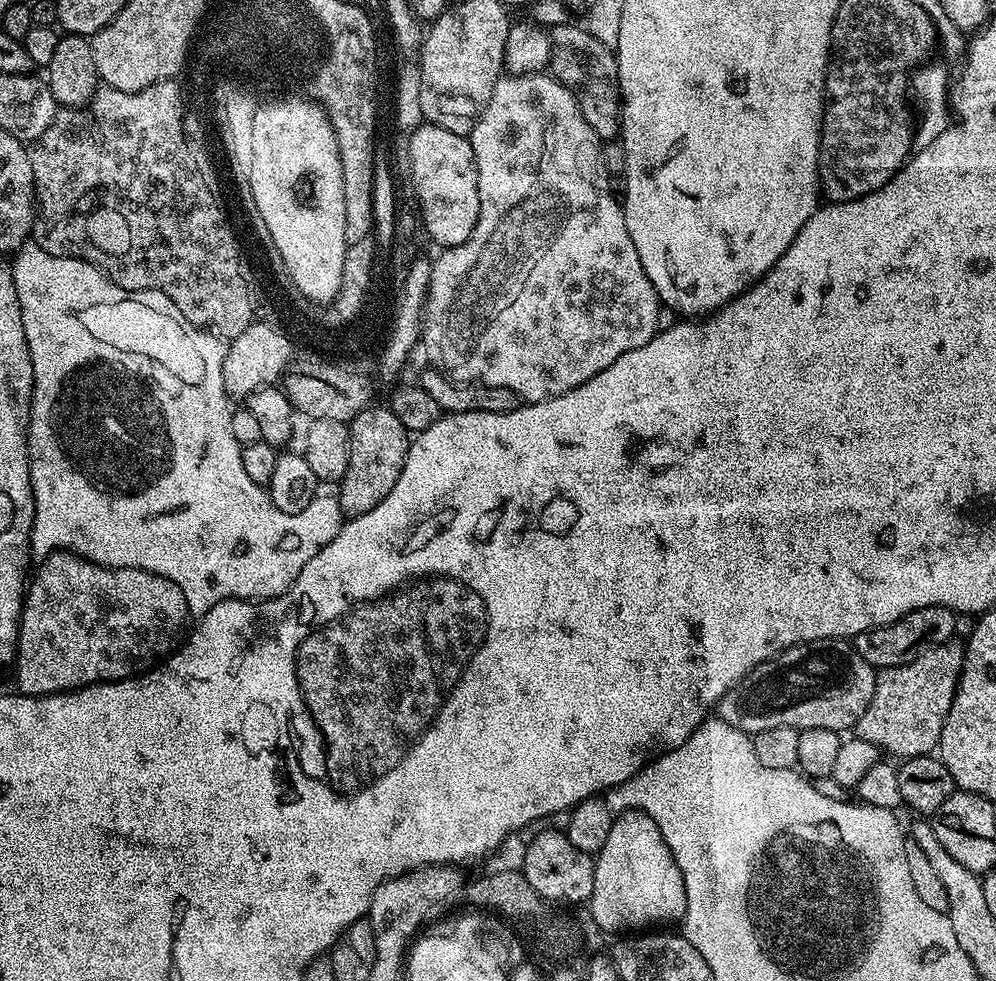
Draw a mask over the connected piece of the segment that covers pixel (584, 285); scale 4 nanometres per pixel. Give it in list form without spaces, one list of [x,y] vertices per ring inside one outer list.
[[[501,75],[500,81],[494,86],[494,94],[490,94],[490,102],[476,119],[470,139],[478,170],[478,226],[474,226],[474,234],[470,234],[466,242],[443,249],[439,253],[441,256],[432,260],[428,302],[424,305],[422,348],[440,363],[437,364],[439,371],[458,384],[502,386],[506,390],[514,390],[514,394],[518,394],[524,402],[549,400],[551,396],[561,396],[582,386],[582,382],[590,382],[594,374],[602,374],[602,370],[606,370],[610,362],[622,358],[622,354],[638,346],[646,346],[646,342],[650,342],[650,338],[658,331],[662,305],[656,297],[650,278],[646,278],[646,270],[642,270],[642,262],[638,258],[638,250],[634,250],[634,242],[630,242],[630,230],[626,230],[621,201],[617,197],[615,200],[608,189],[610,177],[602,164],[600,153],[602,140],[583,118],[579,104],[570,90],[560,84],[555,76]]]

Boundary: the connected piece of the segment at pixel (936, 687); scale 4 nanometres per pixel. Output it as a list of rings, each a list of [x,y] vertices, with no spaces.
[[[956,643],[934,646],[902,666],[877,671],[874,698],[870,698],[870,706],[858,718],[855,735],[873,744],[881,753],[889,752],[892,756],[900,756],[899,758],[935,753],[940,743],[944,719],[950,710],[952,699],[956,697],[956,685],[960,683],[960,670],[964,665],[964,644]]]

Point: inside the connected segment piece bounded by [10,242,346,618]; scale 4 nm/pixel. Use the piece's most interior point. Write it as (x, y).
(132, 462)

